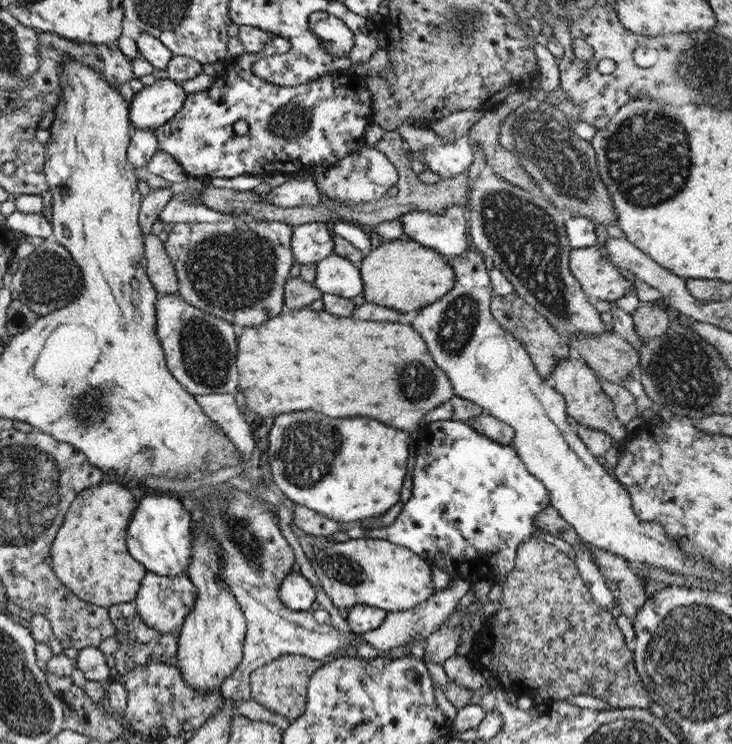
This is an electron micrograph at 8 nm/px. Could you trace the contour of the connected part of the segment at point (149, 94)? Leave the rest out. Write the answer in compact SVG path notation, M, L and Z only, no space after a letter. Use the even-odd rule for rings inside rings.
M169 78L155 80L133 94L128 104L128 120L132 128L153 129L177 115L186 100L180 84Z

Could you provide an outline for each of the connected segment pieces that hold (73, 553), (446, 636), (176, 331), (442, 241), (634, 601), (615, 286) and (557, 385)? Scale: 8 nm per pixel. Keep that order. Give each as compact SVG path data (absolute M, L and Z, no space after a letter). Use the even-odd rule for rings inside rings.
M103 481L77 493L51 544L49 559L55 577L74 596L98 607L136 598L146 570L125 550L125 528L137 502L123 482Z
M460 626L457 628L445 628L431 632L427 640L423 642L424 654L422 660L434 664L442 664L449 657L455 655L455 649L459 643Z
M175 293L155 300L155 317L155 335L166 367L189 394L201 396L235 390L237 342L231 324L191 306Z
M449 205L441 213L409 210L396 219L408 238L431 247L443 257L461 256L467 250L467 222L459 205Z
M589 544L588 548L592 550L592 554L594 555L593 561L595 561L599 573L605 579L608 578L621 586L626 600L621 601L620 608L625 614L632 617L641 608L643 602L645 602L645 596L642 594L645 580L634 570L627 560L602 549L589 546Z
M595 246L571 248L567 262L585 296L614 302L629 290L635 292L632 280L623 277L622 272L601 257Z
M566 357L565 360L557 362L548 380L551 386L563 396L565 412L577 424L607 433L616 443L626 436L625 425L621 424L613 414L613 404L599 387L599 381L593 371L585 363Z

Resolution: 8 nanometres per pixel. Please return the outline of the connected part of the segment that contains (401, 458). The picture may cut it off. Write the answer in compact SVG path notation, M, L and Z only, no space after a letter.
M289 412L275 416L268 431L265 454L272 481L287 499L325 514L337 523L379 517L399 500L407 464L409 436L373 418L327 418L317 412Z

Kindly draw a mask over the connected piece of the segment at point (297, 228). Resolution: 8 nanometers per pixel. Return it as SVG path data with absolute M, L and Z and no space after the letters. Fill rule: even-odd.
M316 222L293 225L289 247L293 251L294 262L316 264L333 254L333 237L329 228L329 225Z

